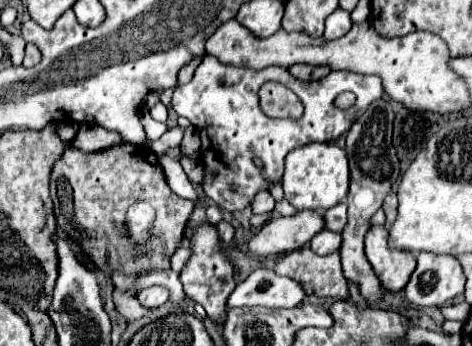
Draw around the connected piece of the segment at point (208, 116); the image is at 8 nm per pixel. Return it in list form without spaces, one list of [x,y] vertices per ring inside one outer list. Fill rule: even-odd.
[[[206,55],[202,59],[202,65],[196,67],[192,81],[174,89],[172,107],[178,115],[190,119],[200,133],[202,151],[206,153],[202,155],[202,161],[206,165],[204,193],[214,199],[224,211],[238,213],[252,203],[254,195],[260,189],[268,189],[270,183],[282,179],[284,159],[292,149],[314,141],[332,141],[340,137],[354,125],[354,121],[362,115],[362,111],[366,111],[370,103],[382,97],[382,79],[378,79],[376,75],[330,71],[324,79],[318,81],[298,81],[286,67],[266,67],[262,71],[248,67],[228,67],[212,55]],[[266,81],[280,81],[298,95],[304,105],[302,119],[276,121],[260,111],[258,89]],[[344,91],[356,93],[356,103],[348,111],[342,111],[334,105],[334,99]],[[254,157],[262,159],[264,169],[258,169],[252,163]],[[212,171],[218,171],[218,175],[212,177]],[[230,185],[236,185],[238,189],[232,191]]]

